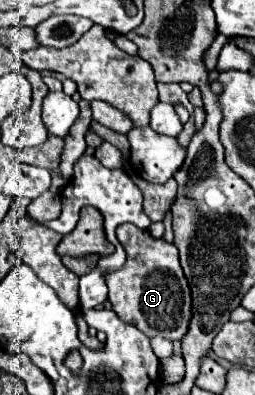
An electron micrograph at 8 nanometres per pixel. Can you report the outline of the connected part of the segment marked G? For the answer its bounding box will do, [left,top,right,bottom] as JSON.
[107,224,191,340]

